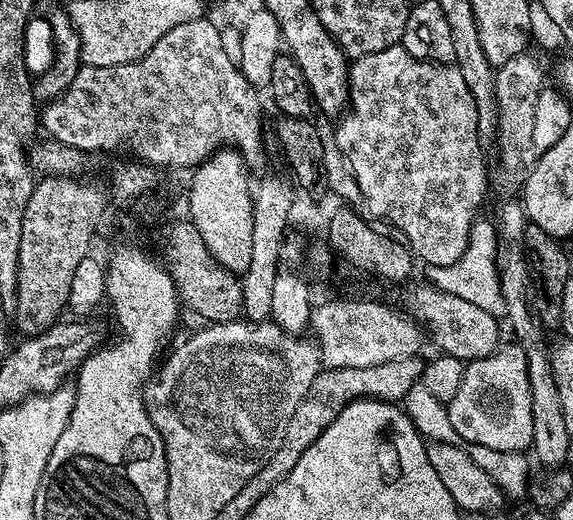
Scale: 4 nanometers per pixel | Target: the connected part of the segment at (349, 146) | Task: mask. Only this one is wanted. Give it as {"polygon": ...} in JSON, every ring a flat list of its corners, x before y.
{"polygon":[[403,43,371,52,365,56,357,56,351,61,348,69,348,108,350,110,345,111,335,125,335,136,338,150,344,156,360,187,363,203,368,203,368,208,374,215,385,216,401,232,399,235,406,241,408,248,419,259,421,256,427,263,426,265,436,268,450,266,456,262,466,250,472,224,478,219,476,211,480,208,484,190,488,186,488,174,484,170,484,152,480,149,482,137,478,130,478,110,474,102,474,94,470,94,470,86,466,86,466,78,462,78,462,70,457,68,455,63,431,64,429,60,414,58,404,49]]}

